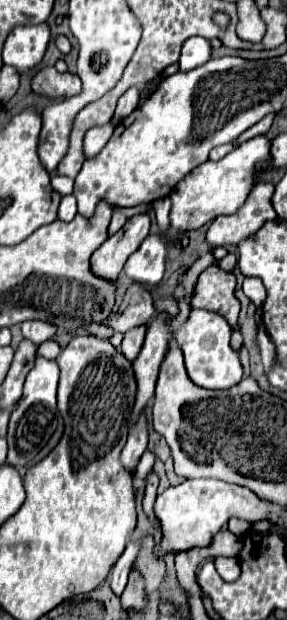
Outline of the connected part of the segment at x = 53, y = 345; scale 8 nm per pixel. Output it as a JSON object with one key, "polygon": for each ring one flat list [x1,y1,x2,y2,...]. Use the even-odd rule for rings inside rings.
{"polygon":[[48,340,40,344,37,349,37,354,49,360,55,360,60,353,60,347,54,340]]}

